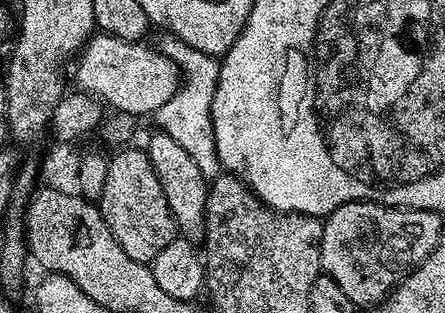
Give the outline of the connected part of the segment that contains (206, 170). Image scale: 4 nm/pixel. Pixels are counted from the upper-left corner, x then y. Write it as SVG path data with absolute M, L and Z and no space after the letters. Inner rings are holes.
M163 32L160 37L156 42L156 48L177 65L181 82L174 95L155 113L156 127L175 139L192 157L203 177L211 181L222 171L214 143L212 117L214 91L217 89L217 81L220 78L219 60L209 53L190 47L188 43L183 43L182 39L178 39L172 33Z

